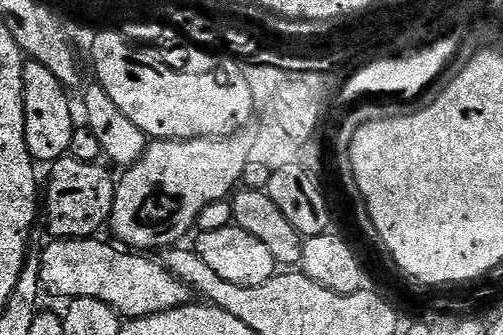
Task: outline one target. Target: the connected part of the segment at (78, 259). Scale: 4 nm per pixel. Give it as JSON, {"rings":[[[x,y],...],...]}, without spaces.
{"rings":[[[73,237],[71,239],[52,239],[49,240],[48,246],[43,246],[40,254],[40,283],[45,290],[48,289],[52,293],[57,293],[58,296],[64,297],[63,299],[75,299],[81,297],[82,299],[98,299],[102,303],[106,303],[113,311],[120,314],[124,319],[135,319],[138,317],[149,317],[155,313],[161,313],[162,311],[170,311],[171,309],[177,309],[183,305],[189,304],[193,300],[194,294],[186,283],[182,283],[179,279],[173,275],[170,270],[164,268],[163,264],[159,260],[151,261],[151,256],[141,255],[136,251],[125,251],[123,248],[117,247],[115,244],[103,245],[100,239],[93,239],[91,237]]]}

